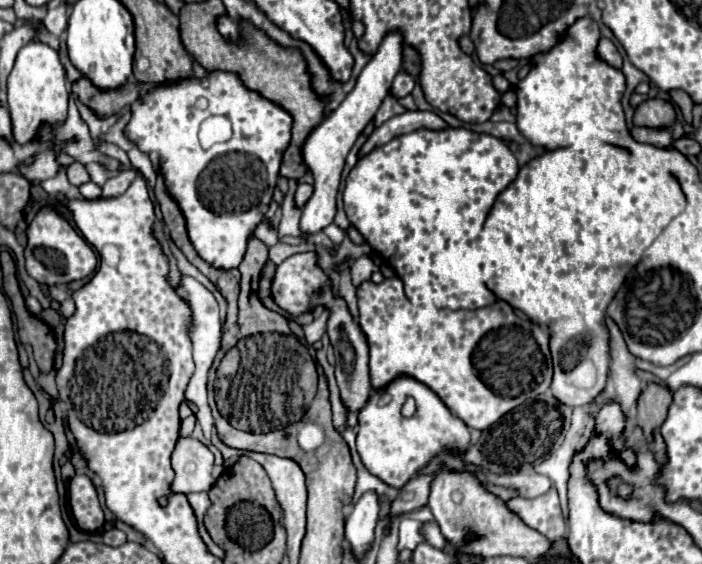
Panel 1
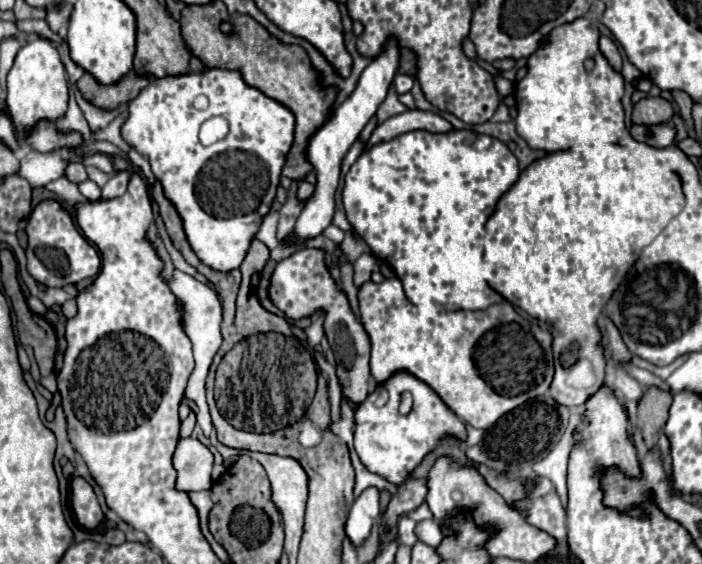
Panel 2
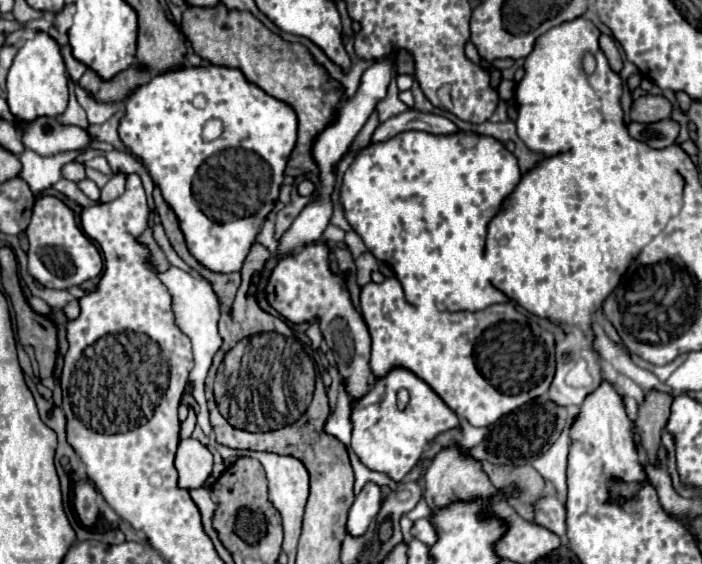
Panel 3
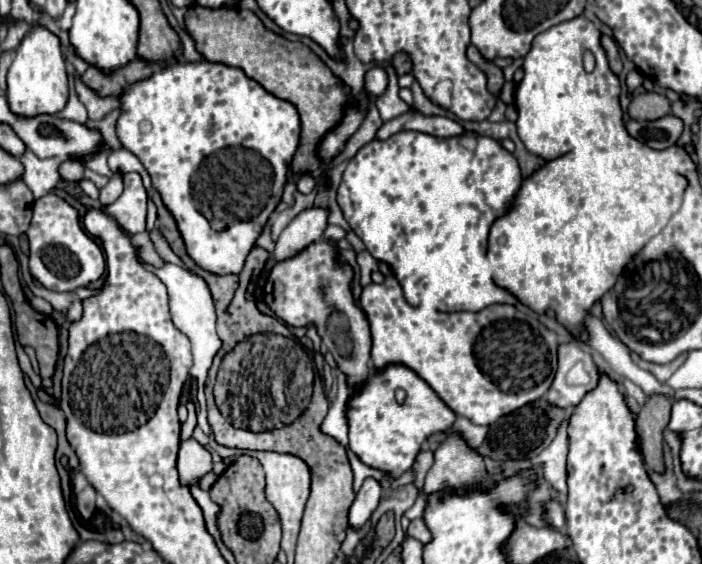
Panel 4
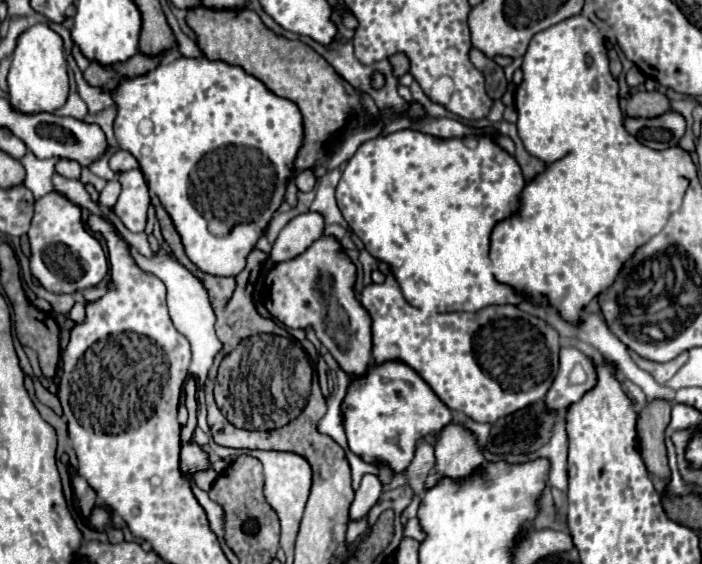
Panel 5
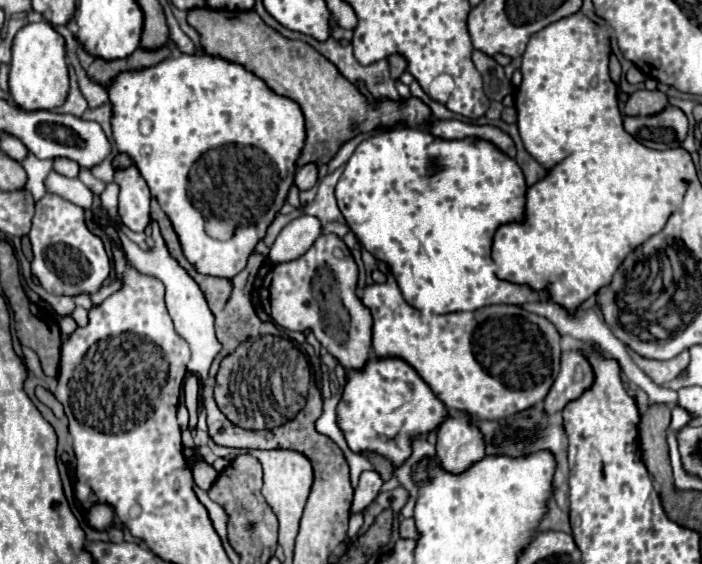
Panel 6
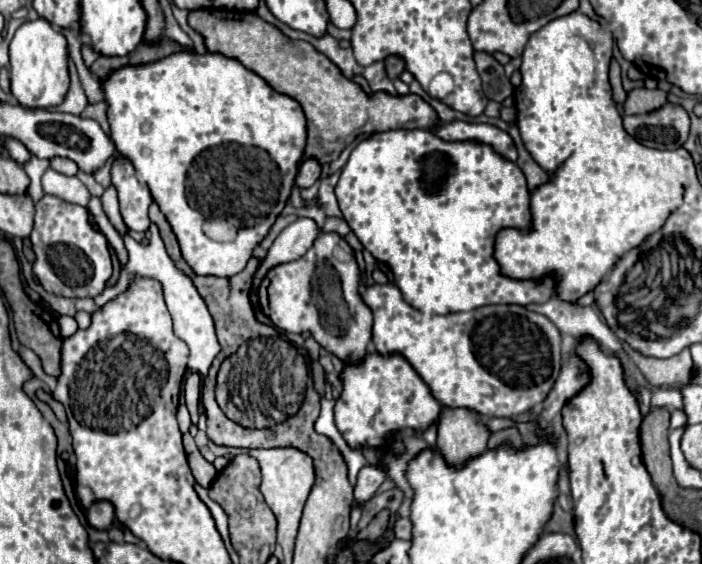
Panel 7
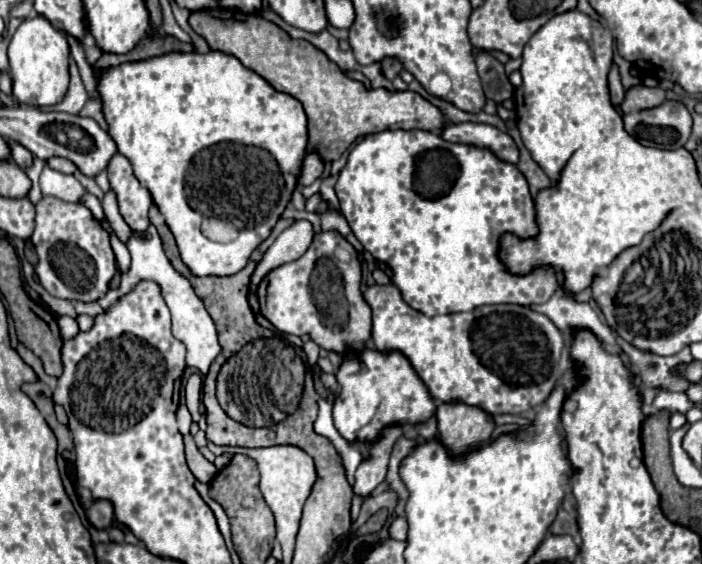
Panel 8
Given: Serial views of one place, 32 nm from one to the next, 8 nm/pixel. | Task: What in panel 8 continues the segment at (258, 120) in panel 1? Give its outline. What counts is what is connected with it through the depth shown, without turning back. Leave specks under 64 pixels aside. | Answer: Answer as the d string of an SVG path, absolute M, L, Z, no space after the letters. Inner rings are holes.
M170 52L158 58L150 58L150 60L142 60L142 62L126 62L120 64L116 68L110 68L106 72L100 74L98 80L98 92L102 96L102 104L104 104L104 116L108 122L108 134L114 138L114 142L118 142L118 150L122 156L126 156L134 168L134 176L146 184L146 188L150 190L154 204L158 206L158 210L162 212L162 216L166 218L166 224L170 226L176 244L180 248L180 256L184 260L184 264L192 270L194 276L232 276L236 272L240 272L246 262L250 260L250 254L254 252L254 248L268 238L270 230L274 228L276 220L282 216L286 204L290 202L290 196L296 188L296 180L300 176L300 166L302 160L306 156L306 144L308 144L308 128L306 128L306 114L302 104L292 98L290 94L278 92L274 90L262 76L258 76L254 70L248 70L238 58L228 56L224 52L208 52L208 54L198 54L198 52L190 52L190 54L182 54L182 52ZM192 200L202 200L202 214L192 206ZM202 216L218 216L226 222L232 222L236 228L240 228L236 240L220 244L220 242L212 242L208 240L202 230Z

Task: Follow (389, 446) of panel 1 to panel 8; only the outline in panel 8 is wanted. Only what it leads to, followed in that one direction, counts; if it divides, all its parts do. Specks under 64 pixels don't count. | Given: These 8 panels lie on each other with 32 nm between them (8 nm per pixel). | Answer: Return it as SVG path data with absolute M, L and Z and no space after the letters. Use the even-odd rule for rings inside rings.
M364 350L362 354L348 354L336 378L342 386L342 392L334 402L334 424L350 444L374 444L380 440L384 428L398 424L418 426L428 422L436 412L436 402L426 384L400 352L382 354L378 350Z

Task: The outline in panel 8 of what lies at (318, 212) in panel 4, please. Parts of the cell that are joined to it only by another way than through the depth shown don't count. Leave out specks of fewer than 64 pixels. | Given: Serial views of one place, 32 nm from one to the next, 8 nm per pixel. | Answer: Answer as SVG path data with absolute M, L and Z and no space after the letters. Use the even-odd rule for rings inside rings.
M306 220L294 222L292 226L288 226L276 240L274 244L268 248L268 252L264 254L264 258L258 262L254 274L252 274L252 284L258 286L260 280L274 268L298 260L312 244L314 240L314 226Z

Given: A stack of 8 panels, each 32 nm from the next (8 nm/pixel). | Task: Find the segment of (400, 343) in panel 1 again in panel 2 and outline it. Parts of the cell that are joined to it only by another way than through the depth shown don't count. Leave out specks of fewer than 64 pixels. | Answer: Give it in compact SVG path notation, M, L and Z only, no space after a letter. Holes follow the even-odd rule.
M388 278L382 284L374 282L362 284L358 292L358 302L360 302L360 322L368 332L372 344L370 372L374 376L374 382L384 384L396 372L408 372L418 380L426 382L444 400L444 404L468 426L490 428L500 416L524 404L532 390L536 398L550 388L554 376L554 364L550 352L552 334L548 330L546 332L540 330L534 324L534 338L532 338L532 318L518 314L516 308L506 300L500 304L492 304L486 310L448 310L436 304L414 306L404 296L400 280Z

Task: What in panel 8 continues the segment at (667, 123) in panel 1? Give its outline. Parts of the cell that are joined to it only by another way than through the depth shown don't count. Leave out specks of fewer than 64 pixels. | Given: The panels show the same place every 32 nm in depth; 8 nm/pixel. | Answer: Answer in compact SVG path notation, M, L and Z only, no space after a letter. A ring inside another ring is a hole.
M634 86L626 92L626 98L622 102L622 112L632 114L648 108L656 108L666 100L666 92L662 88L646 88L646 86Z

